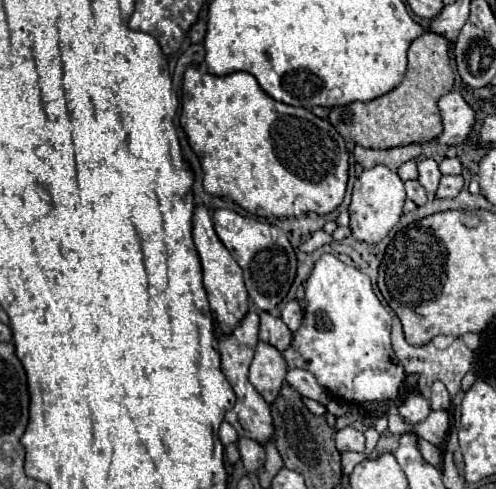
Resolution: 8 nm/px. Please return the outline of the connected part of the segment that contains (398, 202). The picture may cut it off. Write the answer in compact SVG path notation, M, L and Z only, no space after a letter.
M376 165L372 169L366 169L358 175L354 189L352 189L352 201L350 201L350 229L352 229L352 237L356 241L364 241L364 243L378 243L382 241L388 231L398 223L400 215L402 215L402 207L404 207L404 183L398 177L398 173L390 171L384 165Z

